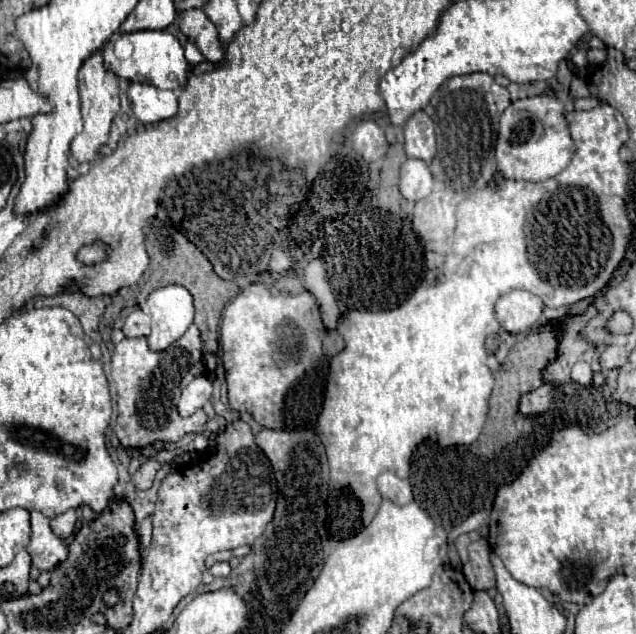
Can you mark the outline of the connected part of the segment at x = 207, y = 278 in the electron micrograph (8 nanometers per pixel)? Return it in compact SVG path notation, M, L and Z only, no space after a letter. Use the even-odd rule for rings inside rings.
M149 217L147 221L151 227L145 227L147 235L147 252L145 247L145 237L143 234L143 255L149 253L151 265L149 265L149 283L151 287L163 287L169 283L183 285L195 299L195 325L201 325L201 339L203 339L203 351L205 353L217 353L219 351L219 341L217 341L217 331L219 331L219 319L221 311L227 301L233 299L233 295L239 293L239 287L233 281L221 279L215 271L211 261L191 243L187 237L183 237L175 227L165 227L161 221Z

